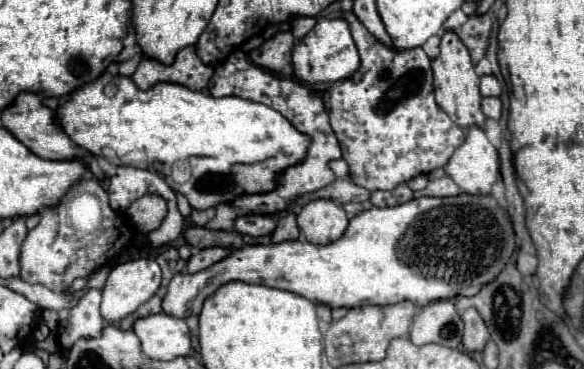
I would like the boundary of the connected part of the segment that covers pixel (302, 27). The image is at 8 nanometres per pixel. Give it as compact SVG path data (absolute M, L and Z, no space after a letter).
M306 16L294 18L294 20L292 20L292 34L294 34L298 40L302 40L302 38L314 28L314 24L316 24L314 18L306 18Z

